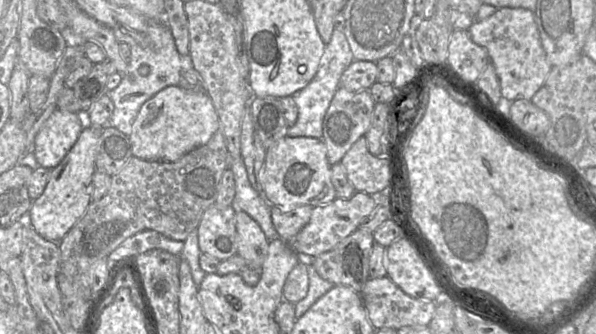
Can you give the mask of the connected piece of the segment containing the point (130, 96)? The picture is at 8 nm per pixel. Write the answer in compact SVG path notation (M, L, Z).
M156 24L147 29L151 41L149 46L139 45L121 30L116 30L116 32L118 38L124 42L121 45L121 52L126 61L127 75L118 86L109 89L106 95L114 103L110 126L129 135L132 123L144 102L166 87L177 86L181 73L194 69L191 57L178 52L172 31L168 26Z

